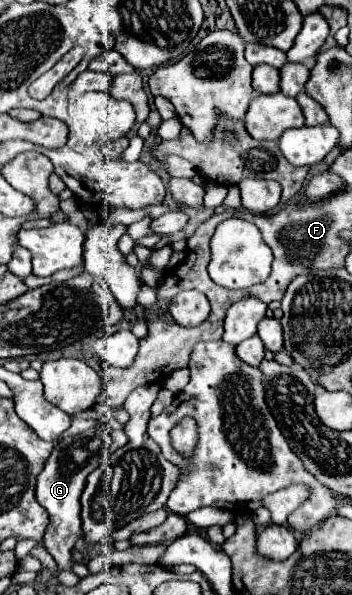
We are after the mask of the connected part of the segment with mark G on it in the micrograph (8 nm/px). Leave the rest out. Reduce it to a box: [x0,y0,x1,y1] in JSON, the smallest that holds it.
[36,422,126,570]

